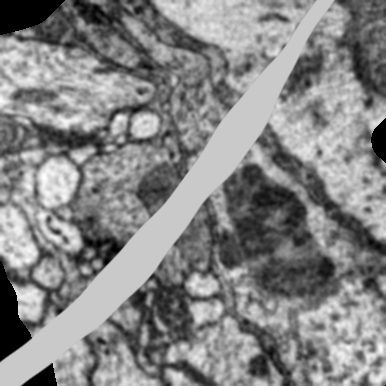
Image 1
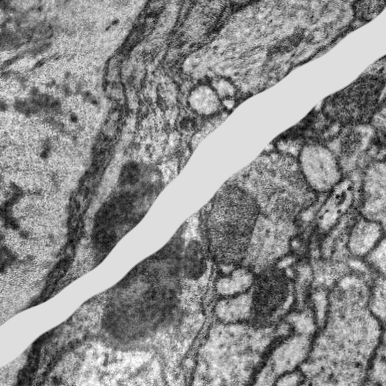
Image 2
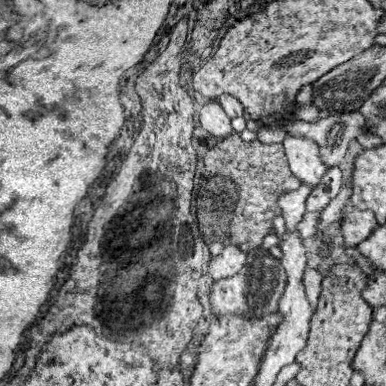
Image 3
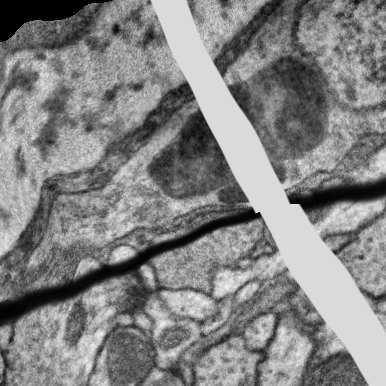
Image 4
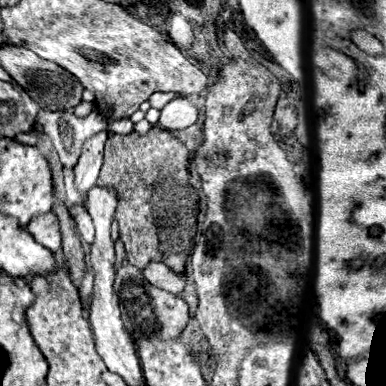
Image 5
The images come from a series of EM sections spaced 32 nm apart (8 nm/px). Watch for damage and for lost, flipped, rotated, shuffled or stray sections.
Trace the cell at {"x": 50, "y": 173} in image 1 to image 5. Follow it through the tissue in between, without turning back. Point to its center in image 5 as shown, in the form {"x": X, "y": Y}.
{"x": 85, "y": 174}

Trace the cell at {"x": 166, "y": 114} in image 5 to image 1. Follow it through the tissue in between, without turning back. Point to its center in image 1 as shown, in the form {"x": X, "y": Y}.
{"x": 145, "y": 125}

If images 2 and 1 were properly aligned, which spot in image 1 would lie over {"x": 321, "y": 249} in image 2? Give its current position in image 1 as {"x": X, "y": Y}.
{"x": 89, "y": 262}

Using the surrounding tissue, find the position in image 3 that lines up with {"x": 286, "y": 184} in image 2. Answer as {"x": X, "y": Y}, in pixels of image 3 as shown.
{"x": 269, "y": 170}

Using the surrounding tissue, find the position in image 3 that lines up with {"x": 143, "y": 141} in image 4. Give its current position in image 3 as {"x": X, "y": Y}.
{"x": 115, "y": 171}

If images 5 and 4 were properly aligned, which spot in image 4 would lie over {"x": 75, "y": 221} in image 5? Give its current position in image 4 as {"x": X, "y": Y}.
{"x": 245, "y": 304}

